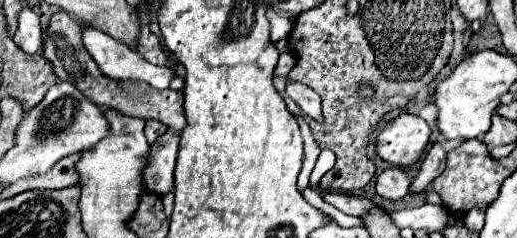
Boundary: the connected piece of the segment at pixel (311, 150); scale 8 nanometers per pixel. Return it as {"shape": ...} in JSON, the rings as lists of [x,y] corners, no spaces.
{"shape":[[[298,117],[296,121],[300,125],[300,133],[302,133],[302,141],[304,141],[304,165],[302,165],[302,171],[298,175],[298,187],[304,189],[308,185],[308,177],[310,177],[310,173],[314,169],[314,163],[316,163],[316,159],[320,155],[320,147],[316,145],[308,123],[302,117]]]}

